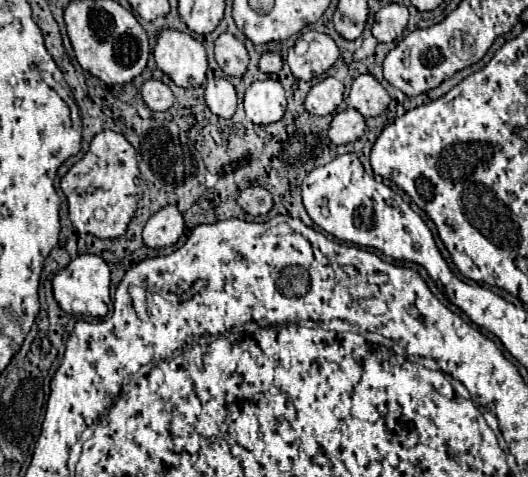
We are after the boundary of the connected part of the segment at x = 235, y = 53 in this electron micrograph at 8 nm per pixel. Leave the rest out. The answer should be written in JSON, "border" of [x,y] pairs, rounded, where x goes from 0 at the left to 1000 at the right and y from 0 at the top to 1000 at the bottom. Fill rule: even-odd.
{"border":[[[417,69],[405,90],[405,115],[417,136],[417,145],[428,157],[458,161],[470,140],[470,107],[455,82],[447,82],[439,69]]]}

